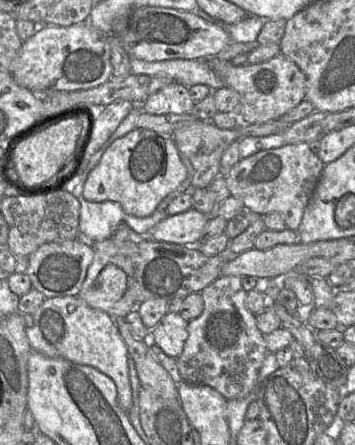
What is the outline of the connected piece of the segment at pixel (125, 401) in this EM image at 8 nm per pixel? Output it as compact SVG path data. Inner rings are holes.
M78 295L45 298L32 315L26 316L26 334L32 351L47 357L63 358L76 364L91 366L109 376L116 385L121 408L128 413L132 406L129 352L115 324L115 318L91 307Z

